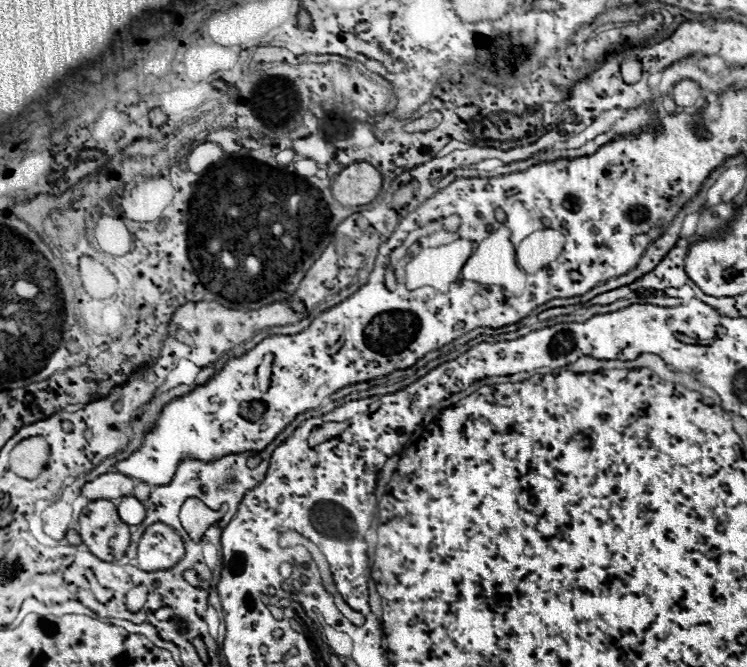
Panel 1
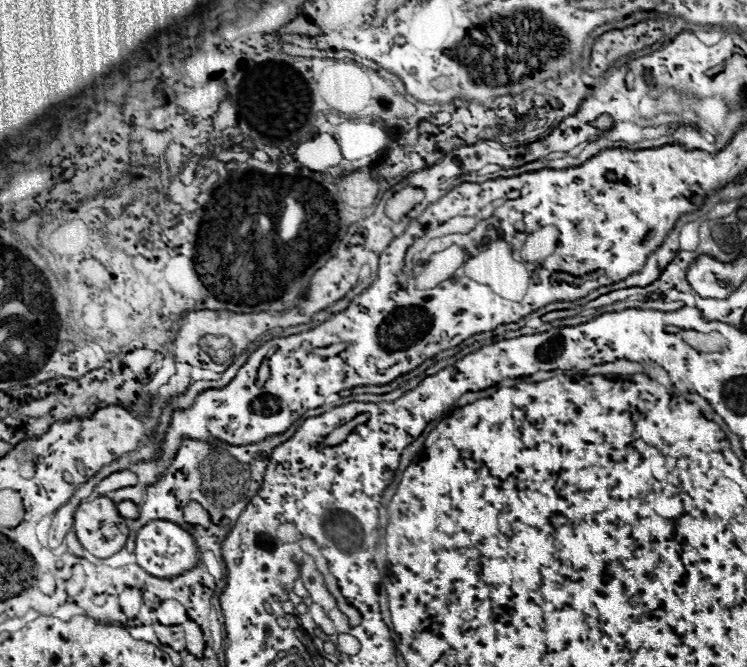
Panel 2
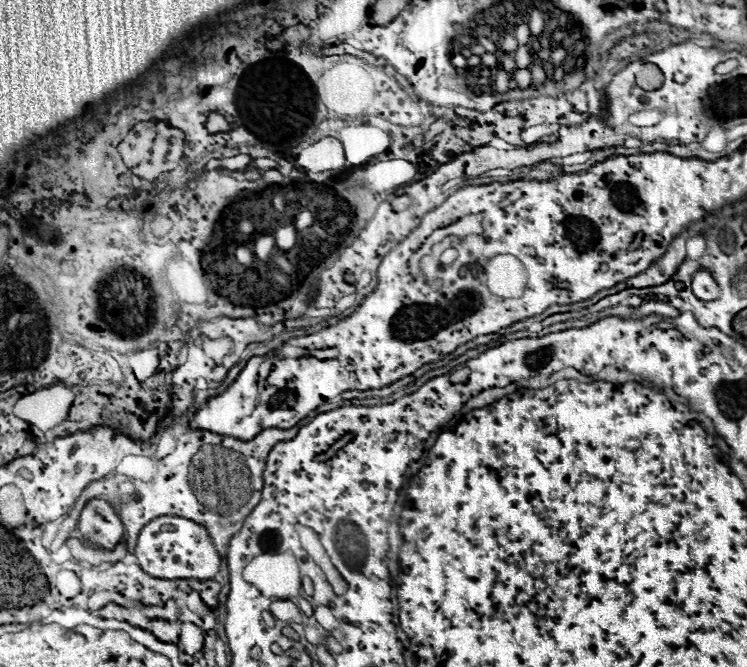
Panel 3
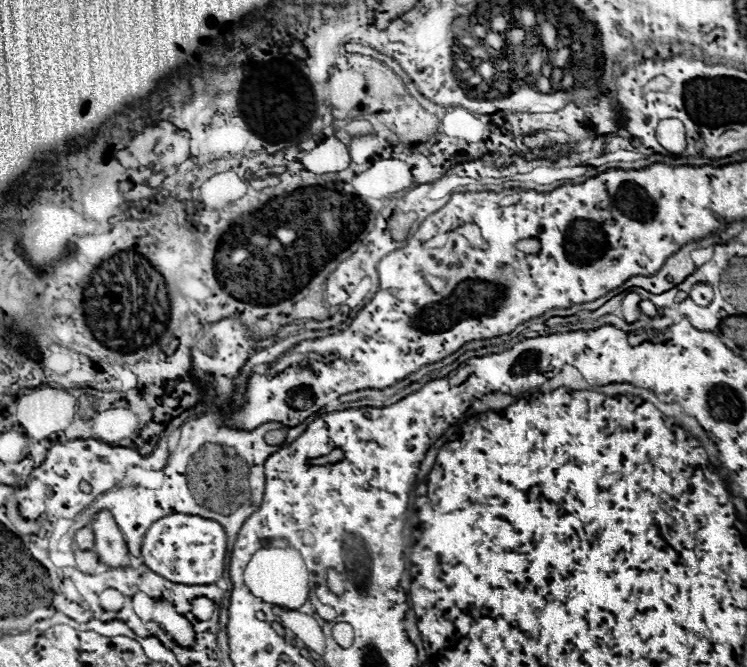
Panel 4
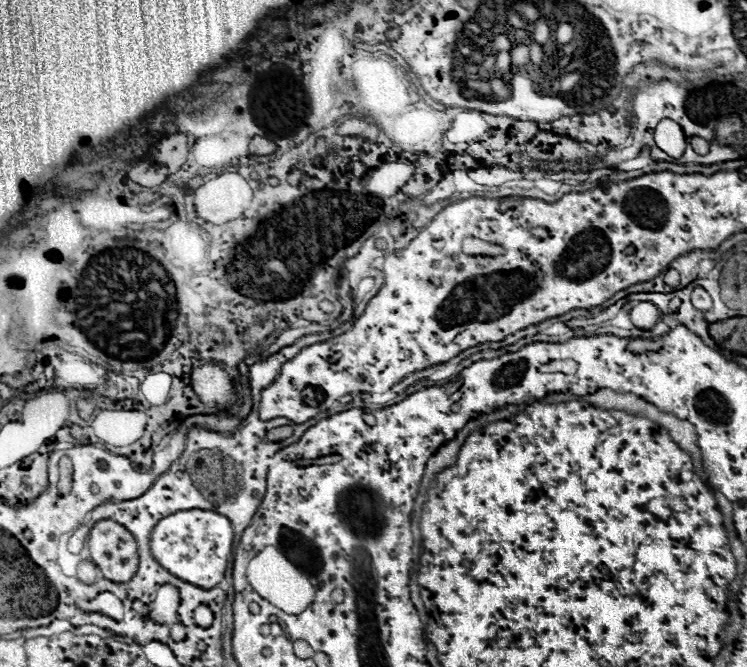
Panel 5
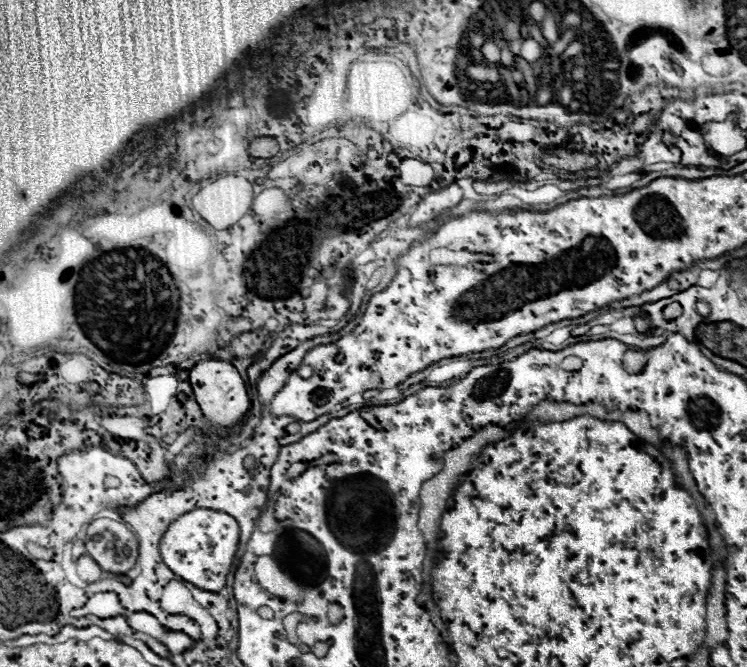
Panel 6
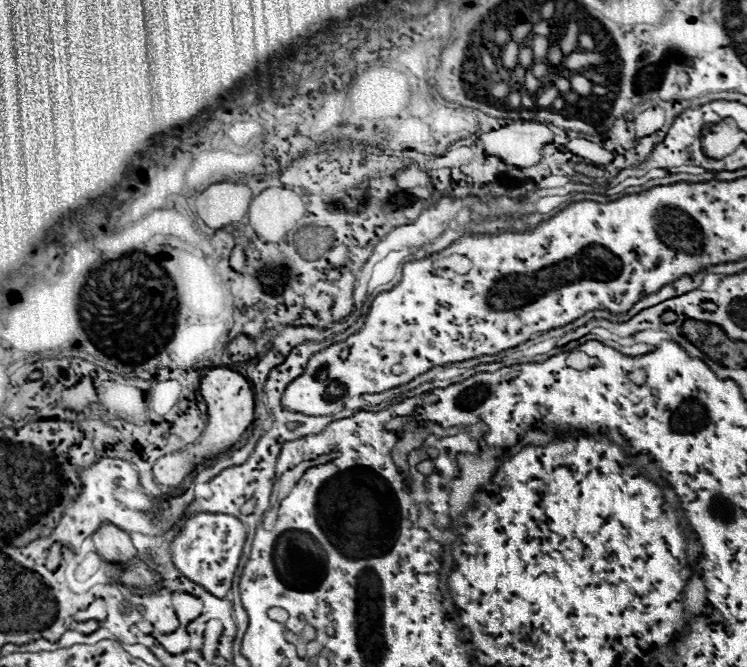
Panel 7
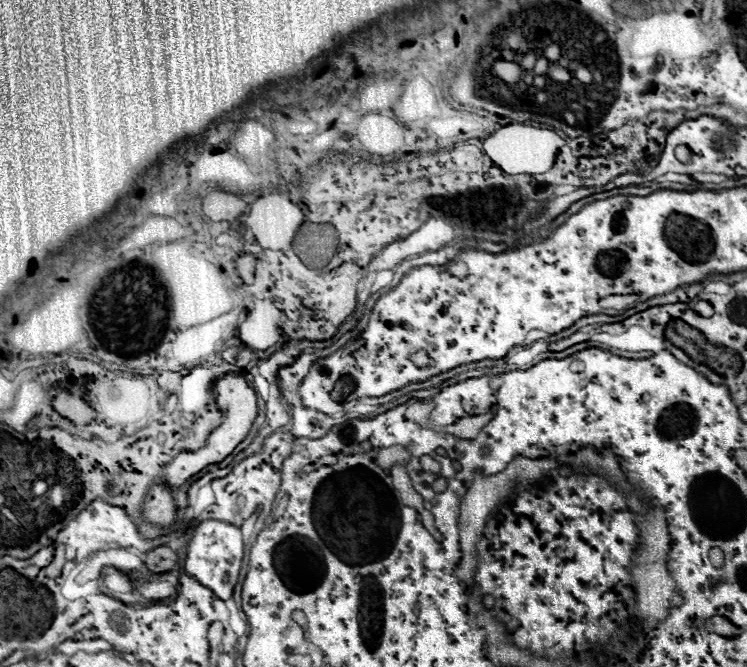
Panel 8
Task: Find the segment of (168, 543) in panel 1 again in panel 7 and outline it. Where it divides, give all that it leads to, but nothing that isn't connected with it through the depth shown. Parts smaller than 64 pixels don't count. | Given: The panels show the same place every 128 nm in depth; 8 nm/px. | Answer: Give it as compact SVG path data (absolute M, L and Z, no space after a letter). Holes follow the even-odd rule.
M200 512L186 520L180 534L172 540L170 552L174 566L192 582L200 584L218 598L224 598L232 586L232 578L246 540L244 524L230 514Z

